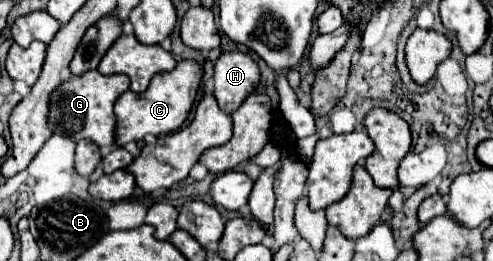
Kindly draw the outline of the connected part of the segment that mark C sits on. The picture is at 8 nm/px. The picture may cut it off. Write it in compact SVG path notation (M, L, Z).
M180 60L174 70L156 74L156 78L152 78L144 94L132 94L132 92L122 94L114 104L114 114L118 120L116 144L124 146L130 140L136 140L136 142L144 140L146 134L160 136L160 134L178 130L186 122L192 110L202 76L204 76L204 68L196 60Z

